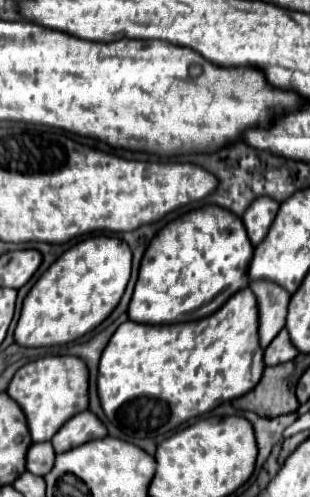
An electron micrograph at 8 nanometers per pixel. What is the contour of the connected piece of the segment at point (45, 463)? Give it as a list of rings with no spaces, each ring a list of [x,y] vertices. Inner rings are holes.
[[[41,442],[41,444],[31,444],[29,452],[27,452],[27,470],[37,474],[37,476],[45,476],[47,472],[51,472],[55,464],[55,450],[51,446],[51,442]]]

